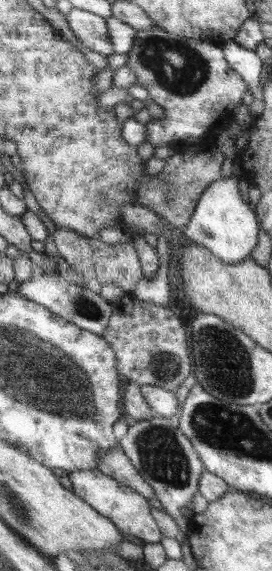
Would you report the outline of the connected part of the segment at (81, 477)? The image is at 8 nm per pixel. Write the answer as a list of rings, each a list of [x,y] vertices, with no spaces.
[[[99,468],[71,471],[68,477],[73,485],[73,492],[78,493],[97,512],[104,514],[110,521],[113,521],[121,533],[125,532],[131,536],[136,536],[145,543],[159,545],[161,540],[159,526],[149,512],[149,502],[143,498],[141,493],[135,492],[129,485],[120,484],[114,477],[101,472]]]

